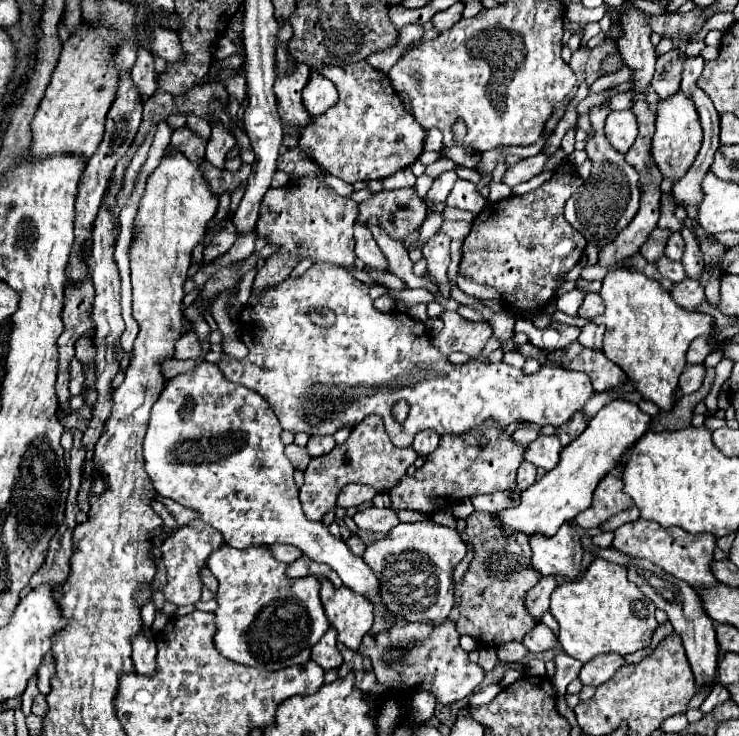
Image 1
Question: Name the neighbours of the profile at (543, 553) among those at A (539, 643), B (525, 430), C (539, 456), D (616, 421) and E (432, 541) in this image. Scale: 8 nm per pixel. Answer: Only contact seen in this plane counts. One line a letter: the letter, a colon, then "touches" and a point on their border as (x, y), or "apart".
A: apart
B: apart
C: apart
D: touches (554, 534)
E: apart

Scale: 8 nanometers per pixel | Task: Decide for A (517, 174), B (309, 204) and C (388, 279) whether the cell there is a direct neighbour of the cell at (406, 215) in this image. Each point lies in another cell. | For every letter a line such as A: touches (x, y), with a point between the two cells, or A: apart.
A: apart
B: touches (358, 211)
C: apart

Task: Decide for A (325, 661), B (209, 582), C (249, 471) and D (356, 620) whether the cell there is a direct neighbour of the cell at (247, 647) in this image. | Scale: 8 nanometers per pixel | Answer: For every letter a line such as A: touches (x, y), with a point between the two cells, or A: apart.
A: touches (317, 642)
B: touches (215, 578)
C: touches (244, 548)
D: touches (321, 603)

